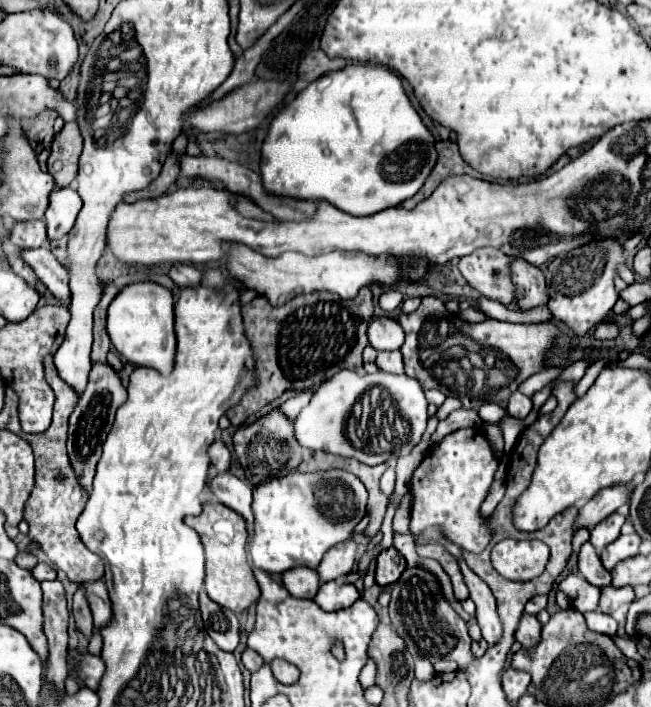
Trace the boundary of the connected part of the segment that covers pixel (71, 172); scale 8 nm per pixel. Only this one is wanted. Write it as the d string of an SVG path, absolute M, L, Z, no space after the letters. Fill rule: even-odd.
M66 124L60 134L56 134L52 144L52 154L48 158L48 172L52 174L58 188L66 188L76 178L78 158L82 150L82 136L78 126Z

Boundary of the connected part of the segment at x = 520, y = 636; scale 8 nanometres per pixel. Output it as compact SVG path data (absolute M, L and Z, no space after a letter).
M524 614L514 632L514 638L522 644L522 648L534 648L540 642L540 630L542 624L538 622L538 618L532 614Z

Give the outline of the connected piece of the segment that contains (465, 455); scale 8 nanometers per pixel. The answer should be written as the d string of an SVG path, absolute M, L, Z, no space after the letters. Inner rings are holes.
M462 428L444 436L440 444L428 448L424 460L412 474L410 530L420 534L424 528L440 524L444 528L444 538L456 546L470 552L484 550L492 532L486 528L486 518L480 516L480 504L490 490L496 468L498 460L482 430Z

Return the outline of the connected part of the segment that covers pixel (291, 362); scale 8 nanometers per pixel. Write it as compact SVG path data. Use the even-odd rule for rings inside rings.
M370 288L360 290L354 300L342 300L338 294L330 292L312 292L300 294L280 308L270 306L264 296L256 296L252 302L244 304L244 334L252 346L258 384L226 412L228 420L240 426L250 414L260 412L286 390L314 390L344 368L364 372L362 350L368 346L366 328L372 314L374 300Z

